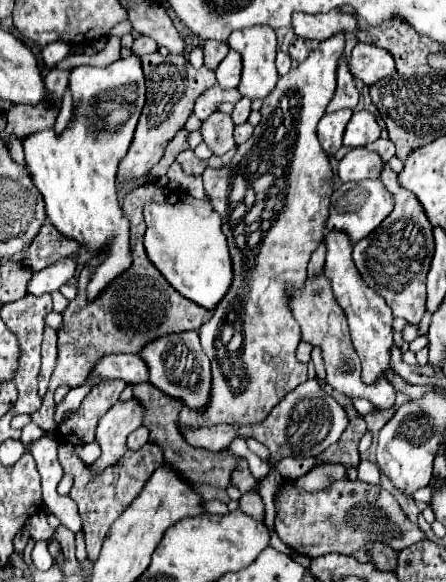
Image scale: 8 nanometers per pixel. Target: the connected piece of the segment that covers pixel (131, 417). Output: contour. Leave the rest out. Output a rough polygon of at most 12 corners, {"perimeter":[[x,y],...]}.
{"perimeter":[[135,399],[117,401],[99,421],[101,455],[89,465],[99,475],[127,451],[127,435],[141,425]]}

